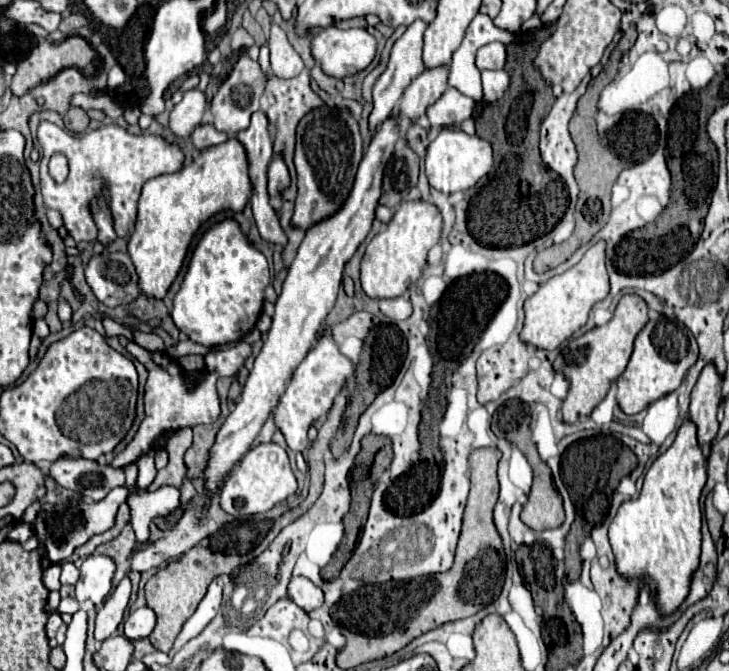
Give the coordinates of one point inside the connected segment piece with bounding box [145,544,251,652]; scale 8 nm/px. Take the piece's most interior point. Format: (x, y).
(174, 593)

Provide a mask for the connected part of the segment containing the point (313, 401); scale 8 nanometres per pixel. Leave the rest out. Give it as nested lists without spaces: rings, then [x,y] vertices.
[[[321,334],[315,346],[303,358],[303,362],[297,366],[279,404],[273,408],[275,426],[283,432],[287,446],[291,450],[303,452],[309,446],[307,430],[315,426],[321,416],[329,414],[339,390],[343,390],[343,386],[351,388],[353,382],[355,382],[355,364],[339,352],[339,346],[331,334]]]

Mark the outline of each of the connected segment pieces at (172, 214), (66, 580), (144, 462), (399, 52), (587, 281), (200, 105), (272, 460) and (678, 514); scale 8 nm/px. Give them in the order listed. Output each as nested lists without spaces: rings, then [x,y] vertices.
[[[237,138],[205,148],[191,164],[179,172],[151,178],[141,192],[135,230],[127,252],[139,274],[139,286],[145,294],[163,298],[177,278],[195,232],[219,212],[243,212],[251,198],[251,180],[247,178],[247,154]]]
[[[65,562],[61,570],[61,584],[75,584],[79,580],[79,570],[73,562]]]
[[[167,436],[161,438],[149,454],[145,454],[145,456],[141,456],[141,458],[137,460],[137,466],[139,466],[139,478],[137,478],[137,482],[135,482],[135,490],[145,490],[145,488],[153,482],[153,478],[155,478],[155,474],[157,474],[155,464],[153,464],[155,450],[157,450],[157,448],[163,448],[165,442],[167,442]]]
[[[415,20],[411,26],[407,26],[405,34],[393,44],[393,50],[391,50],[391,58],[389,58],[389,64],[387,64],[387,70],[379,76],[379,80],[375,82],[375,88],[373,88],[373,110],[369,114],[369,128],[375,130],[389,114],[391,110],[397,106],[399,98],[403,96],[403,90],[409,86],[409,82],[423,70],[421,66],[421,50],[423,50],[423,32],[425,32],[427,24],[423,20]]]
[[[599,240],[593,244],[581,262],[577,262],[567,272],[549,278],[541,288],[525,300],[525,324],[521,330],[521,340],[543,350],[555,350],[565,340],[569,340],[581,326],[585,326],[589,310],[593,304],[609,294],[609,278],[606,268],[606,242]]]
[[[197,88],[183,94],[183,100],[173,106],[169,114],[169,130],[177,138],[189,138],[193,128],[201,124],[201,118],[205,114],[205,94]]]
[[[267,442],[267,444],[253,446],[243,456],[243,460],[239,462],[239,470],[235,468],[231,472],[231,476],[225,480],[221,494],[219,494],[219,502],[227,514],[239,518],[239,516],[267,512],[275,504],[283,502],[287,496],[293,496],[295,492],[297,492],[297,480],[289,466],[287,452],[281,446],[277,446],[275,442]]]
[[[685,422],[675,442],[667,452],[663,452],[647,470],[645,482],[641,488],[641,494],[637,500],[627,500],[619,506],[619,512],[615,520],[609,526],[609,544],[615,554],[615,564],[619,574],[623,578],[639,578],[641,586],[649,586],[649,590],[657,598],[657,608],[661,614],[673,614],[683,600],[689,594],[691,586],[691,574],[695,574],[699,566],[699,554],[701,554],[701,504],[699,496],[707,480],[707,468],[703,454],[697,446],[695,426],[691,422]]]

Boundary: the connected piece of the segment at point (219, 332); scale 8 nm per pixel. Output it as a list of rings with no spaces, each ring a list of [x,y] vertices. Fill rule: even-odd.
[[[223,220],[203,234],[203,240],[197,244],[193,252],[189,270],[173,300],[173,310],[171,310],[173,324],[183,334],[187,334],[193,342],[199,342],[207,348],[223,346],[229,342],[239,342],[255,326],[259,312],[261,312],[261,304],[263,304],[263,288],[269,282],[271,282],[271,276],[269,276],[269,266],[267,266],[265,256],[247,242],[237,222]]]

